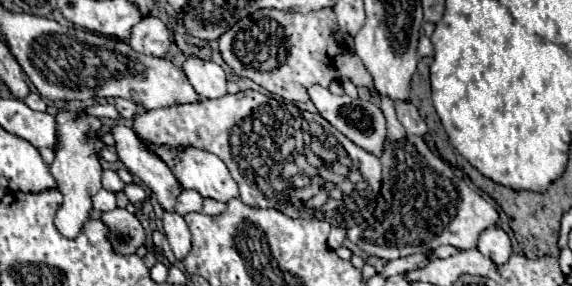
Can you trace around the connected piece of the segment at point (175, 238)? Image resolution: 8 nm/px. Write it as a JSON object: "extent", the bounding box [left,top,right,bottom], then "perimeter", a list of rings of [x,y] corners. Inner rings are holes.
{"extent":[164,213,192,261],"perimeter":[[[164,213],[164,231],[174,251],[174,257],[182,261],[190,253],[190,247],[192,247],[192,235],[184,217],[176,213]]]}

